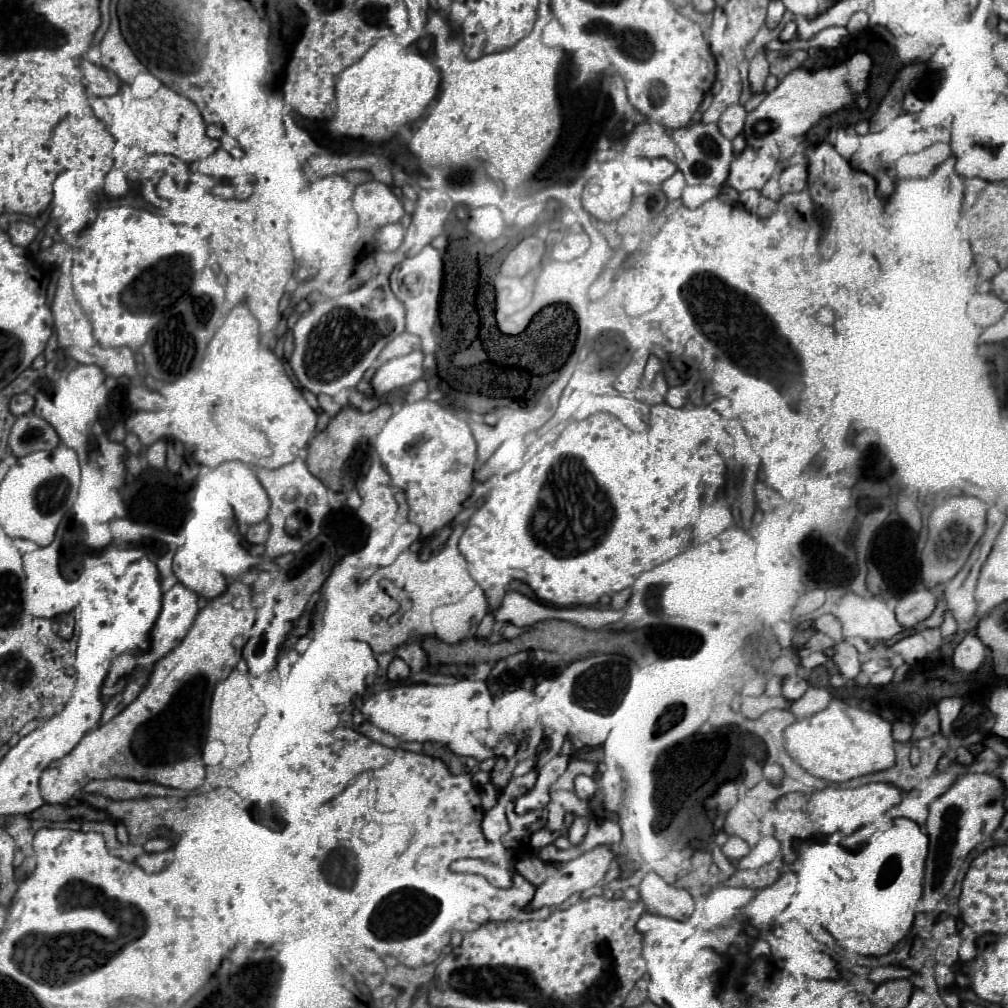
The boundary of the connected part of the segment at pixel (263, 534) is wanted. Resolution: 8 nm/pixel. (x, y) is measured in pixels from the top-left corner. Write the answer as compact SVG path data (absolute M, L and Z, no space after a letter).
M267 520L249 526L249 530L245 534L247 542L251 542L251 544L263 544L267 540L267 536L269 536L269 524L267 524Z

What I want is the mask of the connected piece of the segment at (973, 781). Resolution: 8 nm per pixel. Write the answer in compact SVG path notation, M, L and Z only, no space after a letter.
M963 774L951 788L935 798L933 804L929 804L925 828L931 844L923 880L923 898L919 902L921 912L933 912L935 906L951 892L967 854L997 830L1003 816L1003 784L993 774Z

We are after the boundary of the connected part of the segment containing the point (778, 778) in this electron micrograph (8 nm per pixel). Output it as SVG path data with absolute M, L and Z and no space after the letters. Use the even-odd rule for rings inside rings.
M765 764L763 766L763 774L765 778L773 784L773 786L781 786L783 784L783 768L779 764Z

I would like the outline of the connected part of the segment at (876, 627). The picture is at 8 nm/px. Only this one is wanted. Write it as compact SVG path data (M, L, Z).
M853 592L843 594L835 606L835 618L843 626L847 638L879 640L891 638L903 630L895 620L893 610L879 598L863 598Z

